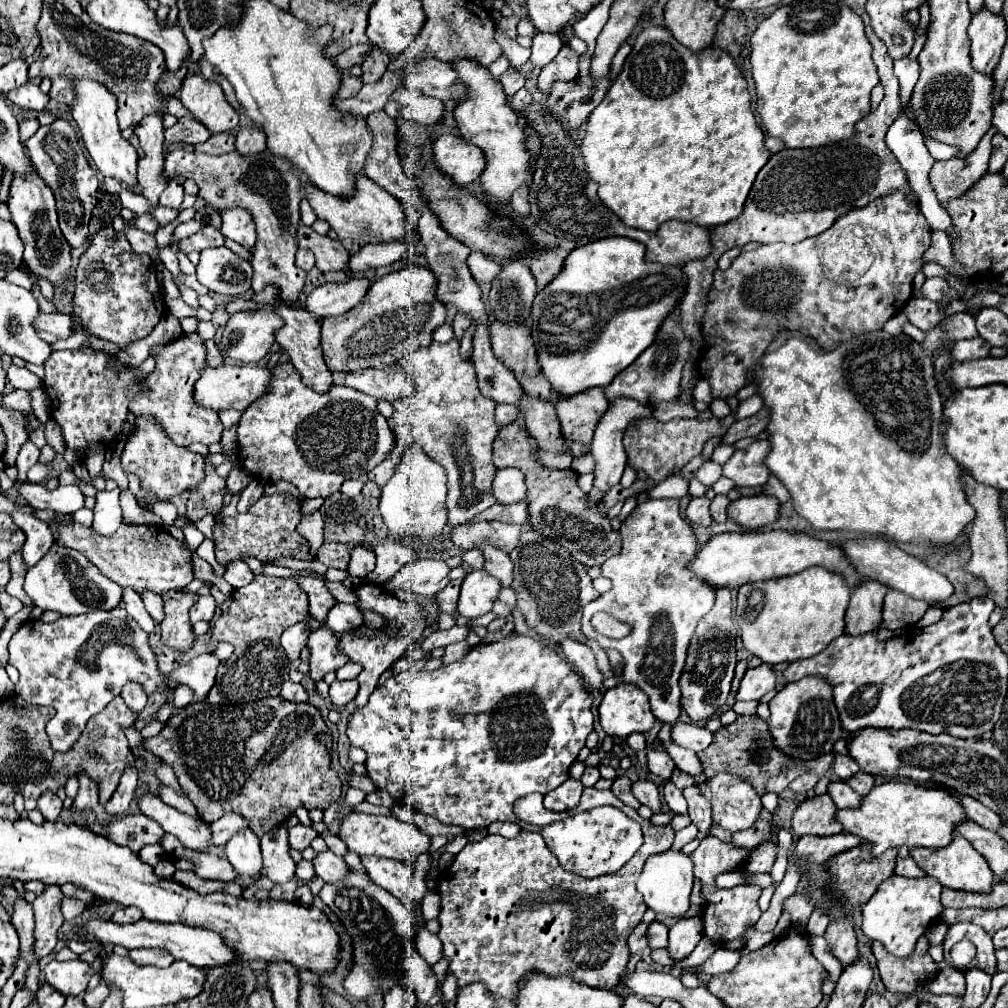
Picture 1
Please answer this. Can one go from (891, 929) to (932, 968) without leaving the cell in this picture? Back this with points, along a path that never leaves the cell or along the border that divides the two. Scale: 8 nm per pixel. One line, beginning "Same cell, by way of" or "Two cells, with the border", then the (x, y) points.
Two cells, with the border (873, 941), (881, 942), (881, 945), (884, 945), (890, 954), (898, 958), (909, 958), (913, 954), (918, 940), (926, 935)

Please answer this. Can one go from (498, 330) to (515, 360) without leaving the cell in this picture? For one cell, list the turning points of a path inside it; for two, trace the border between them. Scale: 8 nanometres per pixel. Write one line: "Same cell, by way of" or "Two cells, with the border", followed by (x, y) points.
Same cell, by way of (512, 344)

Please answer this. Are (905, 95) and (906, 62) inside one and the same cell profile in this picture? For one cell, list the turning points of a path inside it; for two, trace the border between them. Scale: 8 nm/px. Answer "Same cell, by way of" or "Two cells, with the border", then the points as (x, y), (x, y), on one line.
Same cell, by way of (907, 78)

